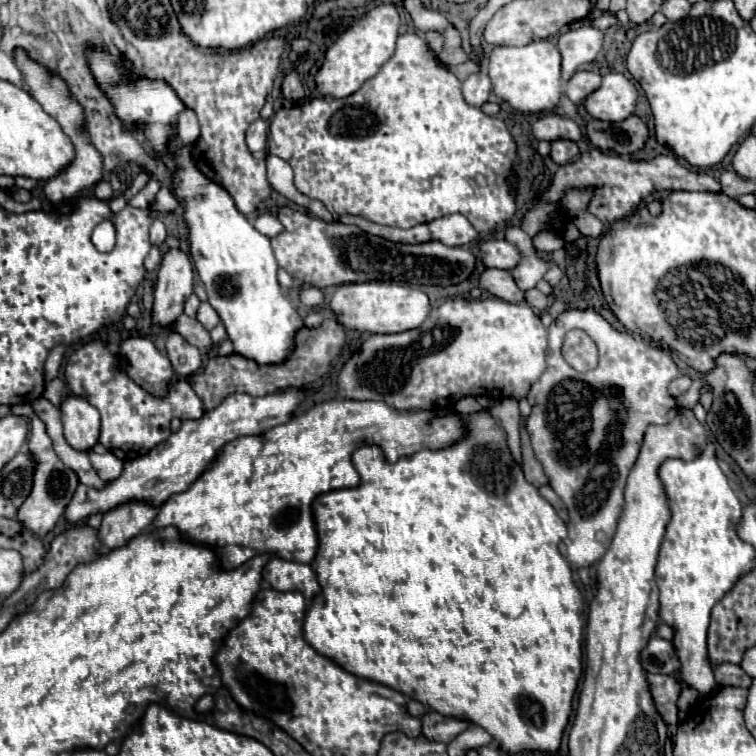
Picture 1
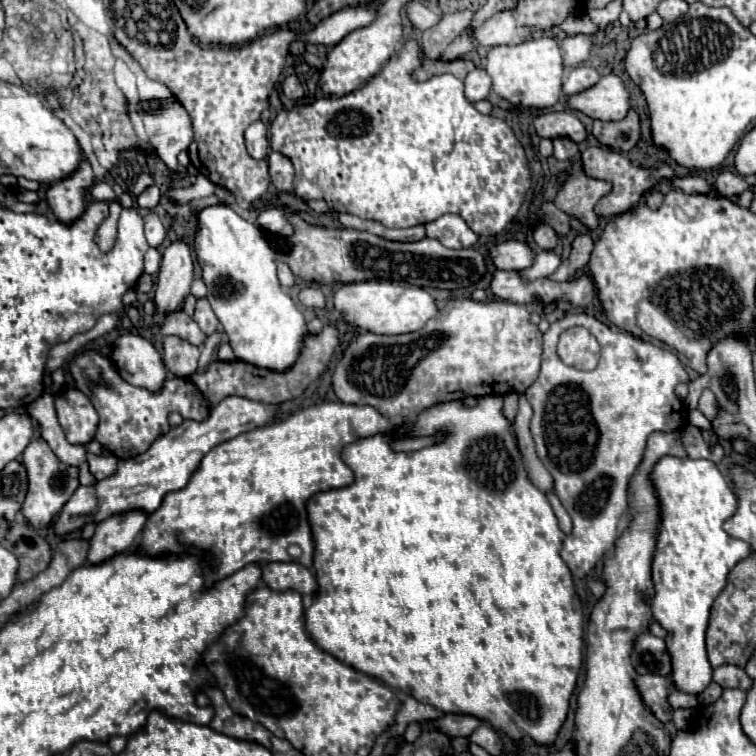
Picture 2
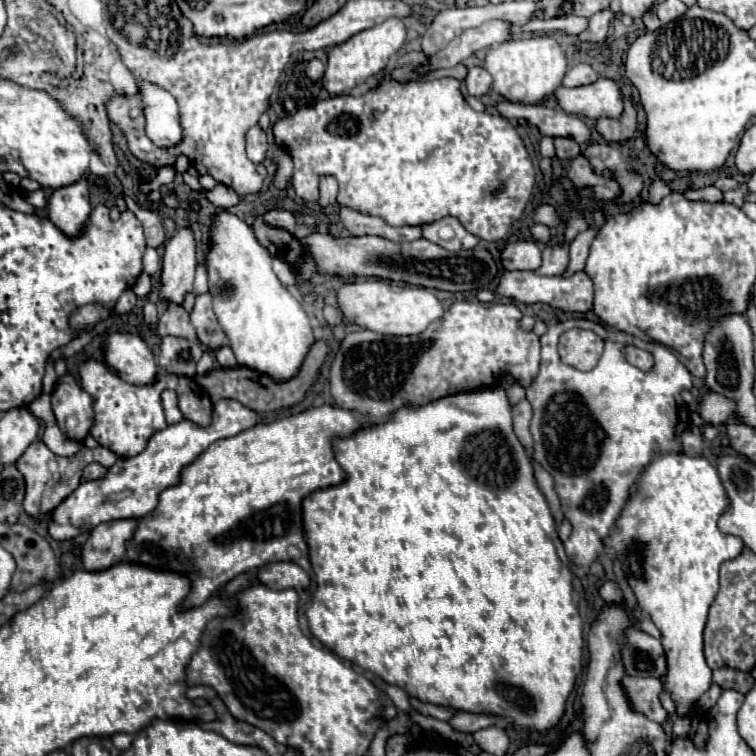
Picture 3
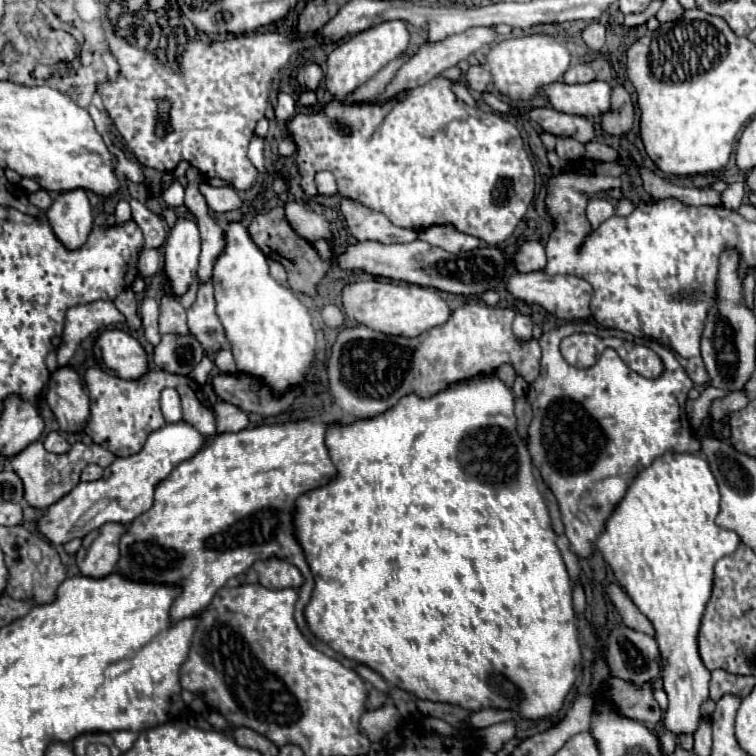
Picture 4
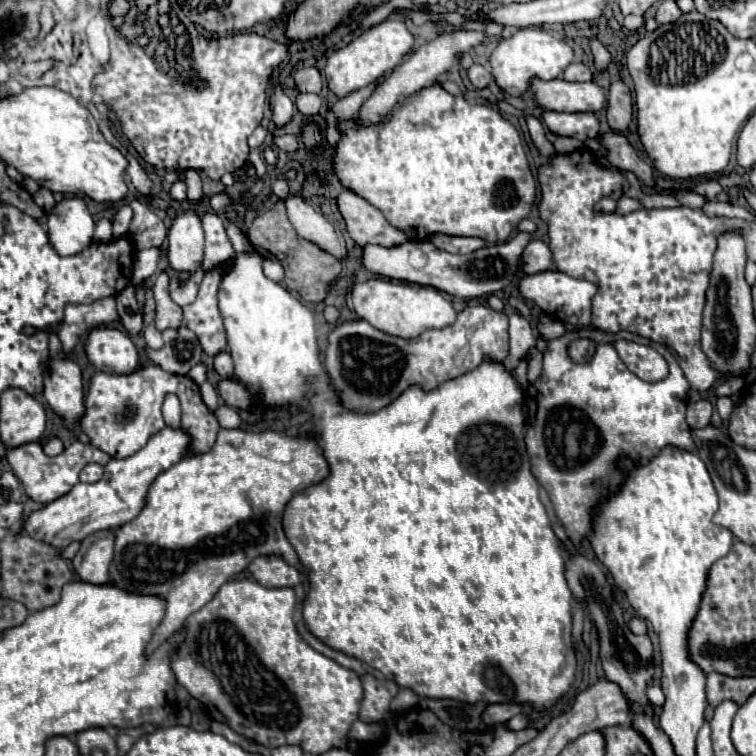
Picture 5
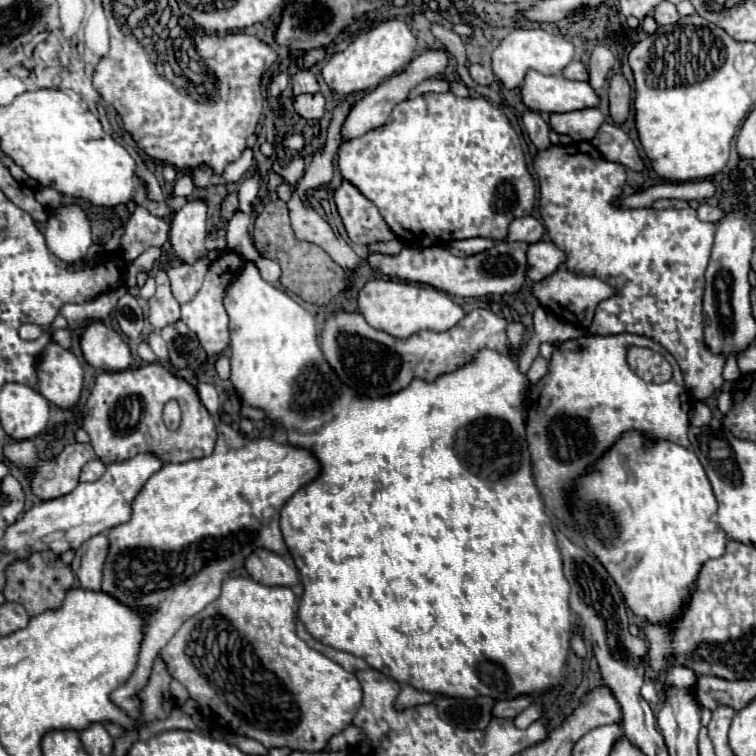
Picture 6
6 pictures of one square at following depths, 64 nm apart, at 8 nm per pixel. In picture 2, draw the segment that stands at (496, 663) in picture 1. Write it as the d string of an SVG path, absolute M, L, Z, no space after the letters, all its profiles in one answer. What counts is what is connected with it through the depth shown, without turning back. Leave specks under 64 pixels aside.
M484 396L478 398L476 408L464 408L460 400L454 400L424 410L414 422L404 424L396 432L432 434L444 430L446 438L436 446L416 452L392 452L386 444L386 436L380 434L344 448L342 458L356 476L354 484L348 488L320 492L308 502L308 516L316 538L314 570L318 580L318 598L314 598L312 606L306 610L306 630L320 650L336 656L340 662L356 668L358 672L380 678L386 686L402 690L418 702L430 704L444 714L474 716L480 722L486 722L492 730L506 734L510 740L530 736L540 746L552 746L566 720L570 696L576 688L582 666L582 602L574 590L570 568L560 558L564 532L560 530L558 518L554 516L544 492L534 488L526 478L510 422L502 414L502 404L502 396Z

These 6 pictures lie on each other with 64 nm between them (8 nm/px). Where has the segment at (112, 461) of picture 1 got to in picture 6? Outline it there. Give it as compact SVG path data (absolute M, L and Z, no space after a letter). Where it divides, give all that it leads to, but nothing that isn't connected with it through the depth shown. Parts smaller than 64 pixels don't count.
M92 460L88 462L84 468L82 468L82 474L80 474L80 482L94 482L98 480L102 474L104 474L106 466L100 462L100 460Z

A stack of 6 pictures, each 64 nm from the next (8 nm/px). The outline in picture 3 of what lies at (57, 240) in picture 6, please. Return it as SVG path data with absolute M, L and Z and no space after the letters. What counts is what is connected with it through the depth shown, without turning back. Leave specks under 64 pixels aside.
M78 180L76 184L56 188L48 198L50 220L68 236L80 234L84 222L90 216L88 200L88 180Z

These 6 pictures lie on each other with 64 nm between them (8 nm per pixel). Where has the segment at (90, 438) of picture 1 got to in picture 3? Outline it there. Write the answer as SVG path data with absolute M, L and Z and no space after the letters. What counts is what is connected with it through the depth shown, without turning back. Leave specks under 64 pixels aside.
M66 374L56 382L52 392L52 408L60 430L70 438L82 442L94 424L92 398L80 388L80 384Z

